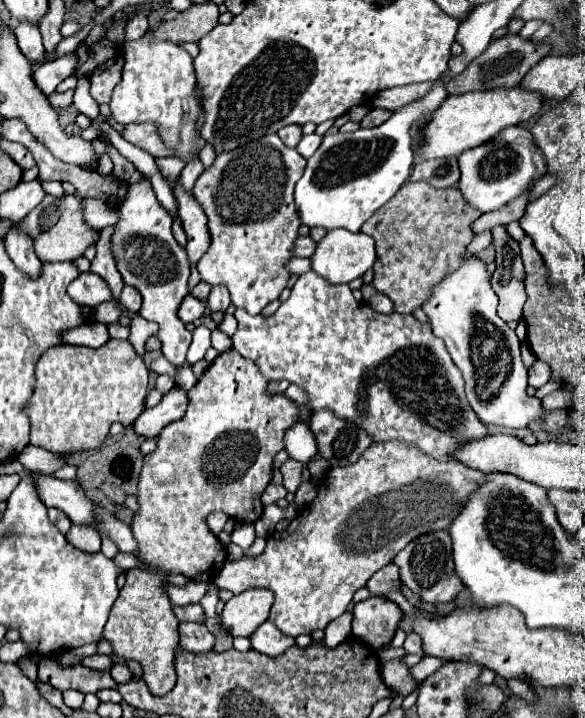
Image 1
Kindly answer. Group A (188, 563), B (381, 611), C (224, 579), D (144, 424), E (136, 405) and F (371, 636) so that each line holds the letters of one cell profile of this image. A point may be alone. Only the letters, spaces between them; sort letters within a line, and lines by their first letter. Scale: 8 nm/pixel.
A
B F
C
D
E

